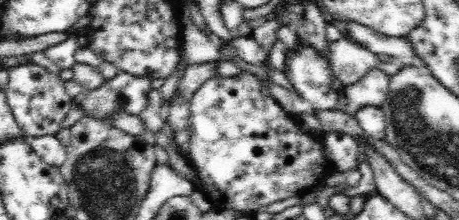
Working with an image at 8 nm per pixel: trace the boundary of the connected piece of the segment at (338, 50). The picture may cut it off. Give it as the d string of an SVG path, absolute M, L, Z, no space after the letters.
M349 37L339 39L337 43L329 43L329 63L333 69L333 75L341 81L343 87L349 87L357 81L361 81L373 67L377 67L381 61L375 59L375 53L367 47L351 41Z

